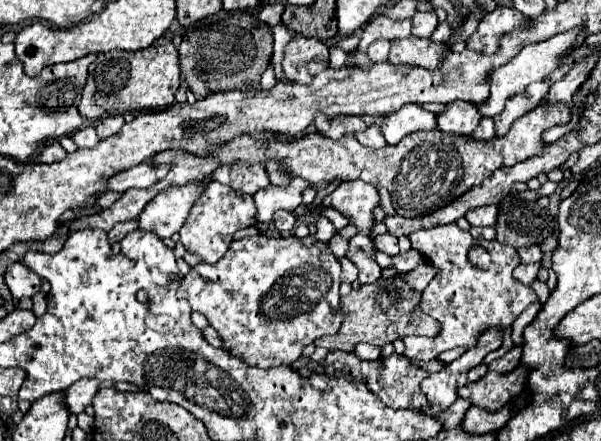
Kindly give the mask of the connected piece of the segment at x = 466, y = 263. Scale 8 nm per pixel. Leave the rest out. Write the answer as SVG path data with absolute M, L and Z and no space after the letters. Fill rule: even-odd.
M445 224L429 230L417 230L411 236L411 244L417 252L423 254L423 258L433 264L439 274L429 282L429 286L421 294L419 308L435 318L441 326L437 338L425 338L425 336L407 336L403 338L405 344L405 356L409 360L435 360L441 352L453 350L457 346L473 348L477 344L477 338L495 326L507 328L513 324L513 320L533 302L537 302L535 292L529 286L521 286L513 278L513 268L521 262L517 256L517 250L505 244L499 244L497 240L475 240L469 232L463 232L455 224ZM473 246L481 246L489 252L491 264L487 268L479 268L471 264L469 250Z

